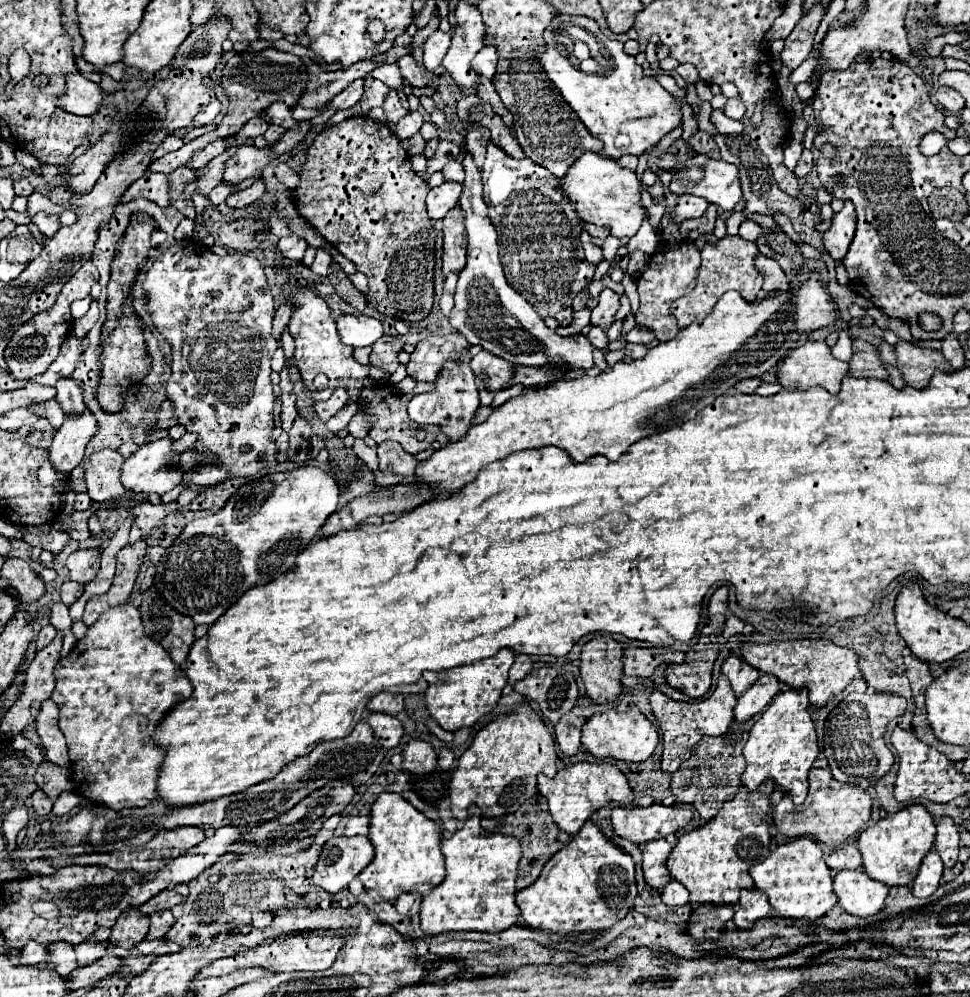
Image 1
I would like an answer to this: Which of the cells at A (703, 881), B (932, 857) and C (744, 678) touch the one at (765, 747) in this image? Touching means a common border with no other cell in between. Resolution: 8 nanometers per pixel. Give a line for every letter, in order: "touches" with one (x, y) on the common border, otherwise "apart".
A: touches (759, 785)
B: apart
C: apart

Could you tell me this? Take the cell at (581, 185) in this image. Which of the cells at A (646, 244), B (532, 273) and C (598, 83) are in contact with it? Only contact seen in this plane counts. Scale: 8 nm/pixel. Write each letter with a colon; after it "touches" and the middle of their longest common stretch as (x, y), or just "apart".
A: touches (638, 228)
B: touches (567, 201)
C: touches (607, 156)

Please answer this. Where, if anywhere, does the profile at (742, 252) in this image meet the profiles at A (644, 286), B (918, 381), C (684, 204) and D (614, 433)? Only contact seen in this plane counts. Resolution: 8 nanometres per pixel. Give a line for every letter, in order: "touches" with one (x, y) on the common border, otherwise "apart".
A: touches (686, 293)
B: apart
C: apart
D: touches (716, 303)

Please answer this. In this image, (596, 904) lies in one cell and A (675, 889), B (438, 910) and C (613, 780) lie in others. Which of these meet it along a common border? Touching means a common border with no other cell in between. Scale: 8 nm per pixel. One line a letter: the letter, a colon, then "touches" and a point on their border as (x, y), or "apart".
A: apart
B: touches (517, 905)
C: touches (581, 827)

